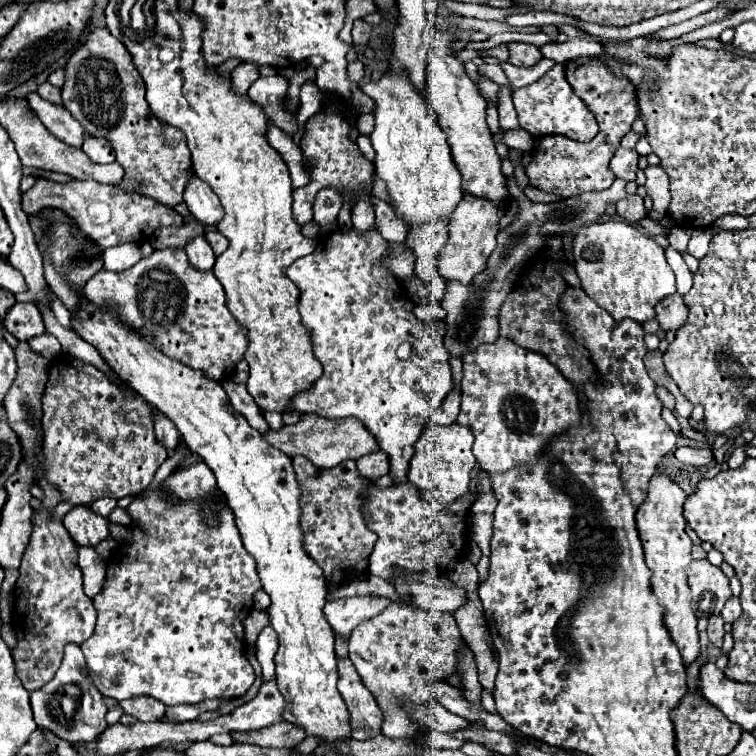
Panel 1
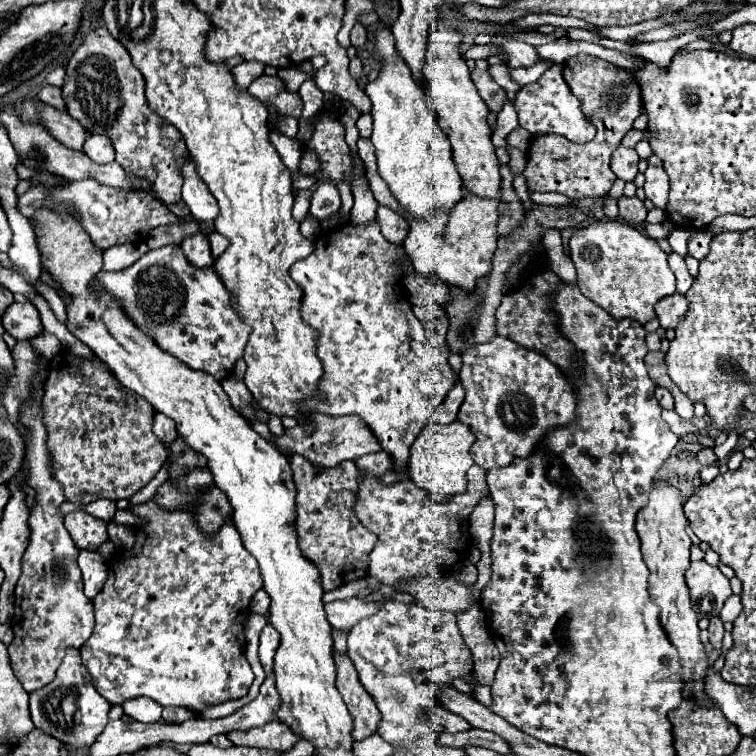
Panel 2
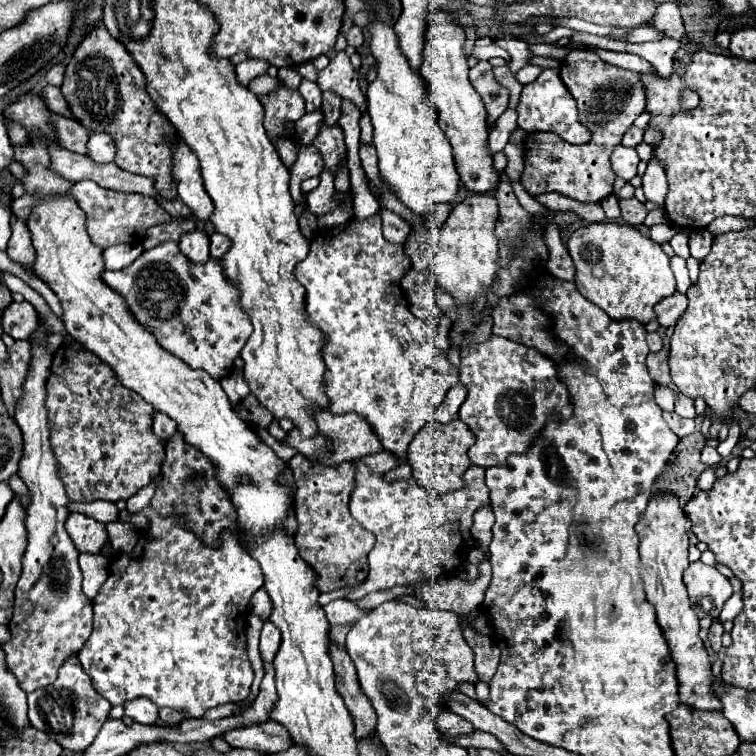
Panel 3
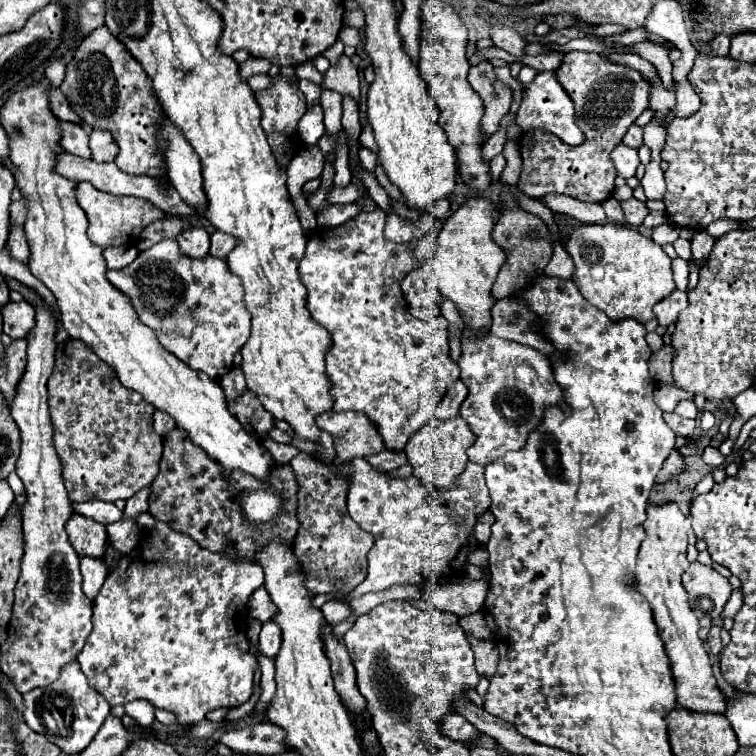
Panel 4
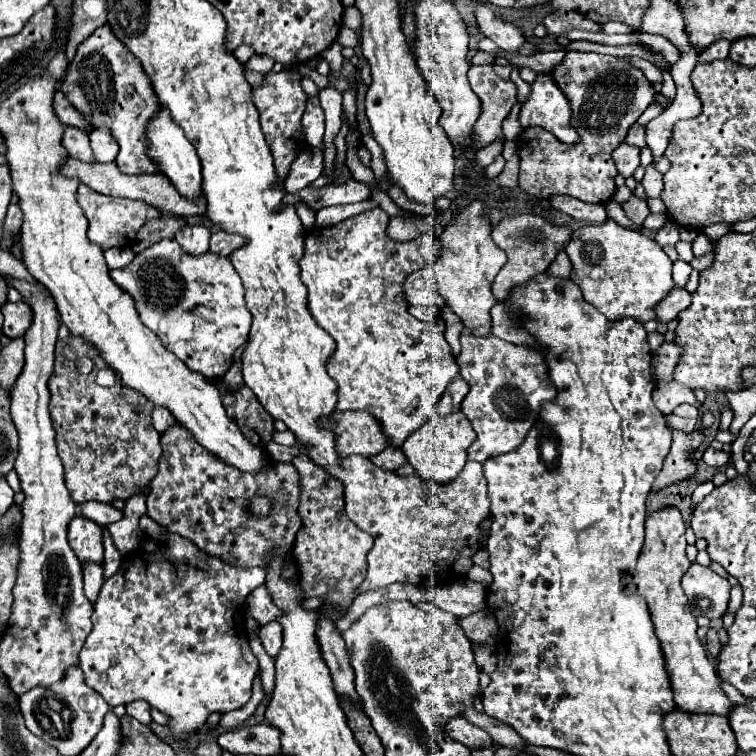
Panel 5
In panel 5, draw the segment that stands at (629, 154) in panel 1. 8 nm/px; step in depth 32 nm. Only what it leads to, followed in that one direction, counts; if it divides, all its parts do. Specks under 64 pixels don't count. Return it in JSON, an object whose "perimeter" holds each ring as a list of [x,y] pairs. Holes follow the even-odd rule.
{"perimeter":[[[622,142],[622,144],[612,152],[612,158],[614,158],[616,168],[618,168],[620,174],[632,176],[632,172],[640,166],[640,148]]]}

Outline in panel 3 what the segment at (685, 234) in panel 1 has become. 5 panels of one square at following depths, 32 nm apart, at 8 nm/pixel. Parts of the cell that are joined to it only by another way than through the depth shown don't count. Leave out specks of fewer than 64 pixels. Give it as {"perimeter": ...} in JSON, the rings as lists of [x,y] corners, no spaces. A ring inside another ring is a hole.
{"perimeter":[[[676,234],[672,240],[670,240],[670,246],[674,248],[674,252],[680,256],[680,258],[690,258],[690,248],[688,248],[688,238],[684,234]]]}

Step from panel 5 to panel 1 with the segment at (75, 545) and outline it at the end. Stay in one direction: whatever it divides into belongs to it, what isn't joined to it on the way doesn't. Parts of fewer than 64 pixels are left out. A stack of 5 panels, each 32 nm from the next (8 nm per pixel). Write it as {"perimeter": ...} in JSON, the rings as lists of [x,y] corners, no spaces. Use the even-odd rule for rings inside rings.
{"perimeter":[[[72,508],[62,522],[78,546],[96,548],[102,540],[108,538],[108,520],[96,516],[88,508]]]}

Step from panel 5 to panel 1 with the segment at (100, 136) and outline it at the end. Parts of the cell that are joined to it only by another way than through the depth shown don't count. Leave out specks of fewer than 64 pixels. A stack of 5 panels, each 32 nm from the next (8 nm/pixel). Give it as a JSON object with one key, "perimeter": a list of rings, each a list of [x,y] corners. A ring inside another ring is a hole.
{"perimeter":[[[86,136],[82,150],[88,154],[88,158],[96,164],[108,164],[114,162],[114,150],[112,144],[106,138],[94,138],[94,136]]]}

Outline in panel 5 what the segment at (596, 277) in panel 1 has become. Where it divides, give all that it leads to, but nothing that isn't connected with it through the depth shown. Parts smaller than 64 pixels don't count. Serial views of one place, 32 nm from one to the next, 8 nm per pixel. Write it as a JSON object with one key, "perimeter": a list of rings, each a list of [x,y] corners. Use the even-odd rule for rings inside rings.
{"perimeter":[[[606,220],[604,224],[596,226],[582,226],[574,232],[572,240],[566,246],[566,254],[572,262],[572,274],[570,278],[580,286],[584,300],[590,302],[598,312],[602,312],[608,320],[620,320],[620,318],[634,318],[640,322],[654,320],[654,306],[672,290],[672,260],[664,254],[662,246],[650,240],[648,236],[622,228],[614,220]]]}

